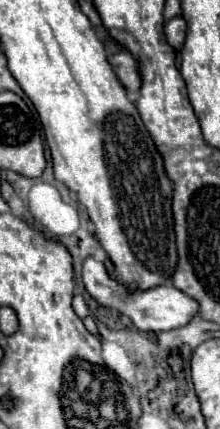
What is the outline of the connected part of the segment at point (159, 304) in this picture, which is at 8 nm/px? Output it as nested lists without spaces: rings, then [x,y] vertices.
[[[87,258],[83,264],[83,284],[87,292],[105,308],[115,310],[123,316],[127,316],[137,330],[173,330],[185,326],[195,314],[197,314],[197,302],[193,298],[187,298],[181,290],[175,290],[173,286],[155,286],[149,290],[129,290],[123,282],[113,278],[105,264]]]

